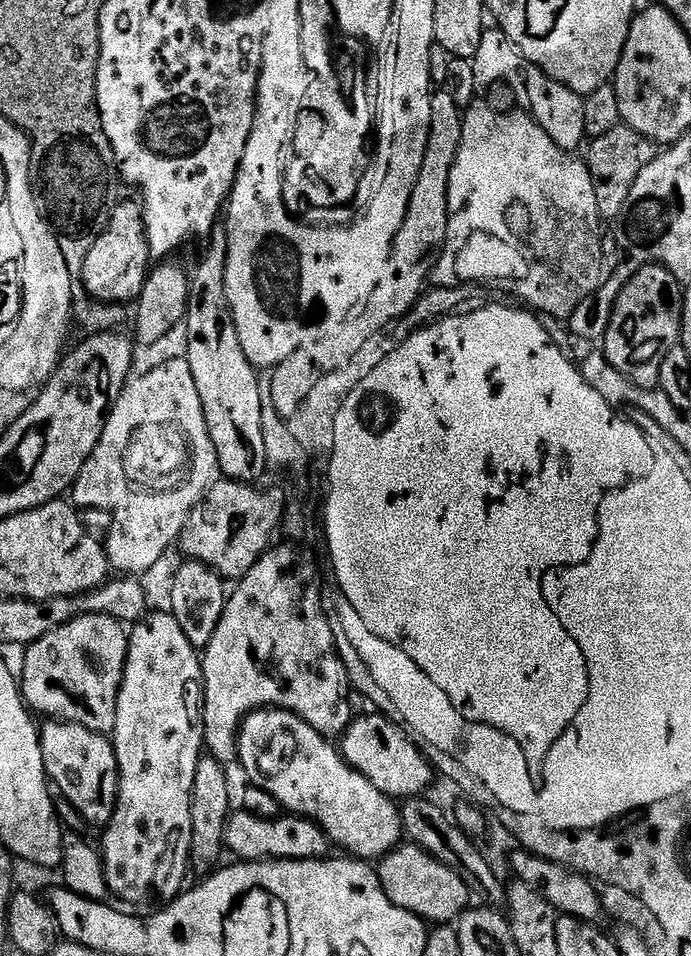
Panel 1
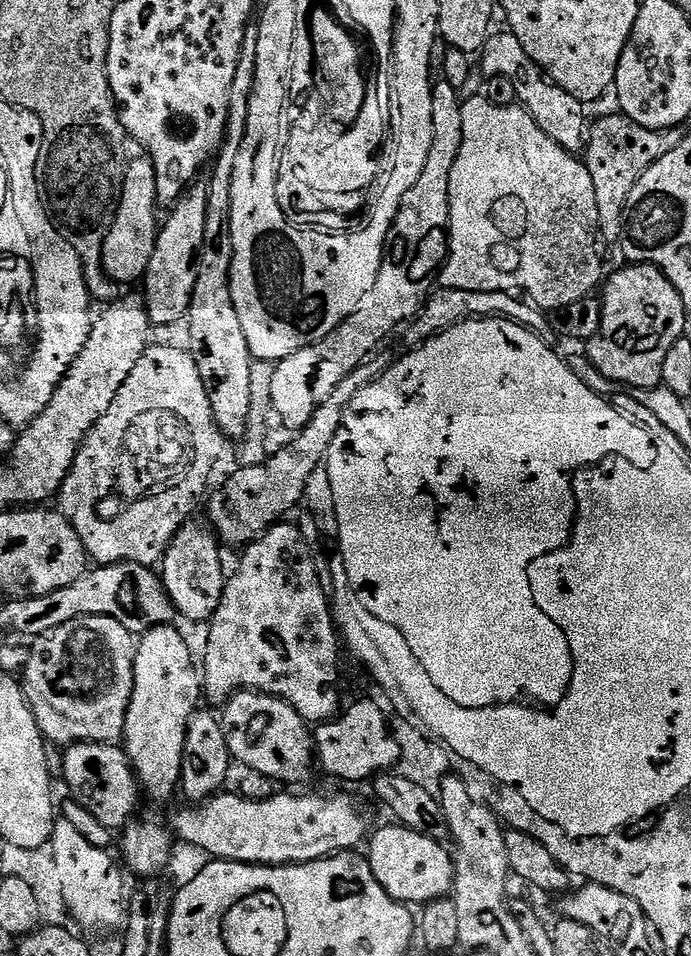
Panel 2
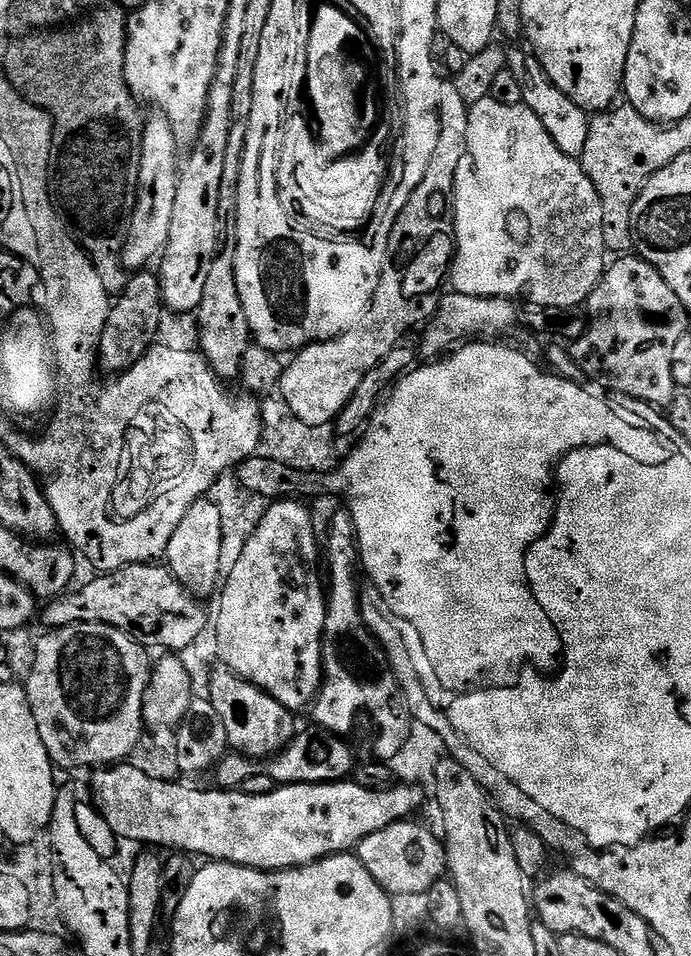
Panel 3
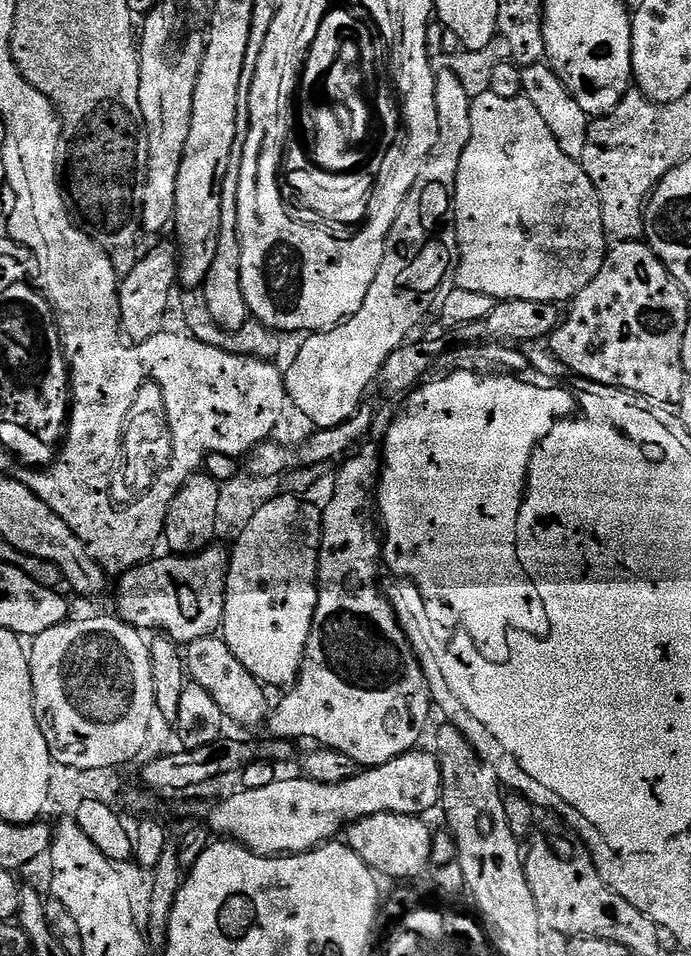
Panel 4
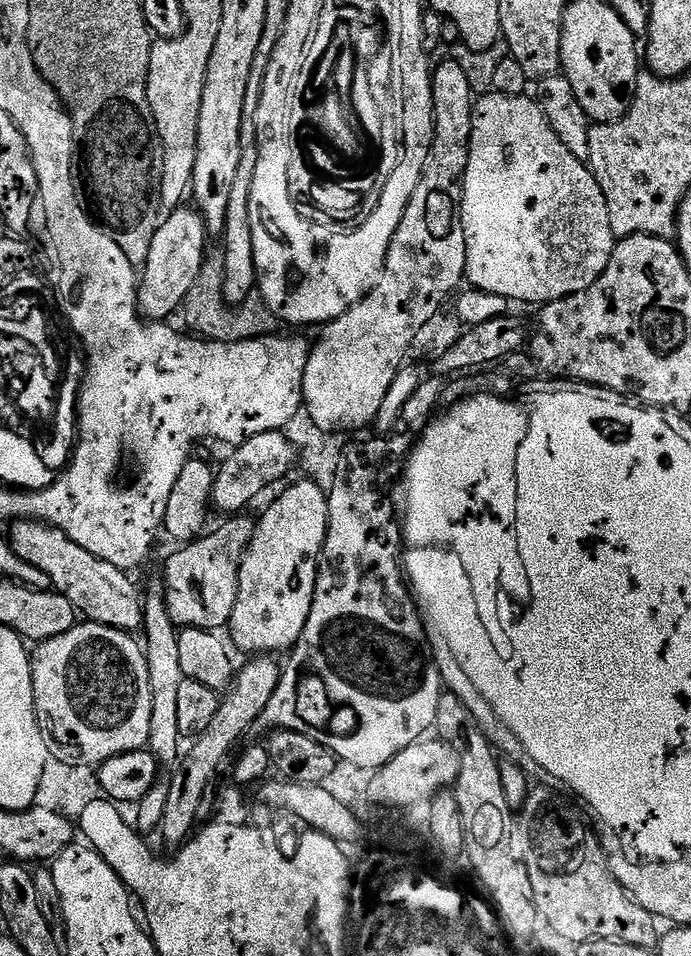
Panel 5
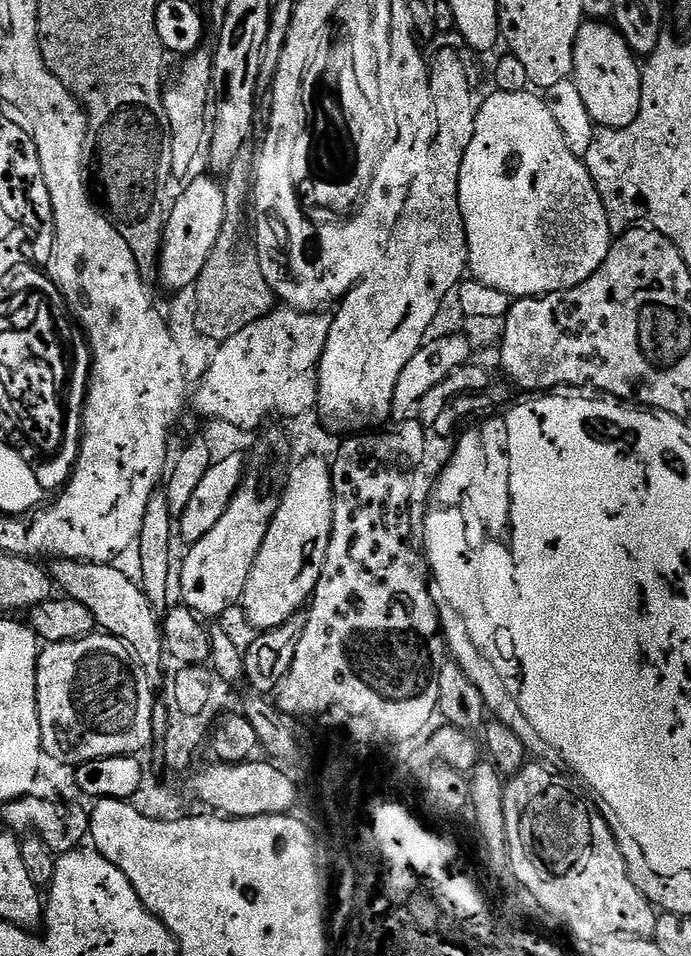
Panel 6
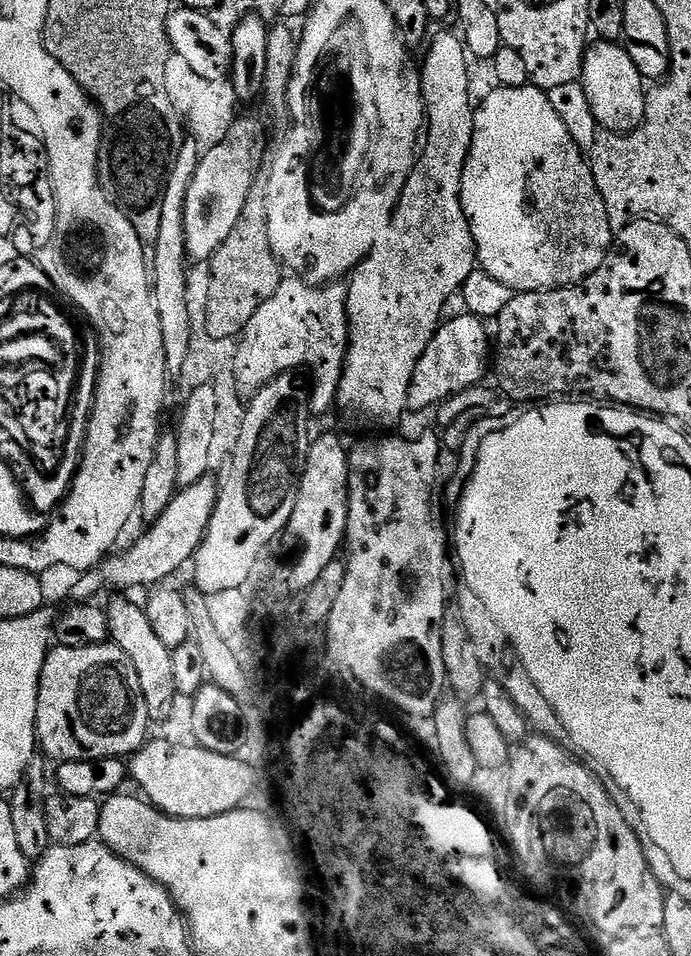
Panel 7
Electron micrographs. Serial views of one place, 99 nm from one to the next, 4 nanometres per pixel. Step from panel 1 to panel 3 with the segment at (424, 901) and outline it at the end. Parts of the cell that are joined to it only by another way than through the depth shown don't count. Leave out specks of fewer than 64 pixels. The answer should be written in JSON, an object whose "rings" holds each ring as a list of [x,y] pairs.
{"rings":[[[414,820],[396,821],[368,835],[356,847],[356,855],[388,895],[428,893],[447,871],[443,841]]]}

